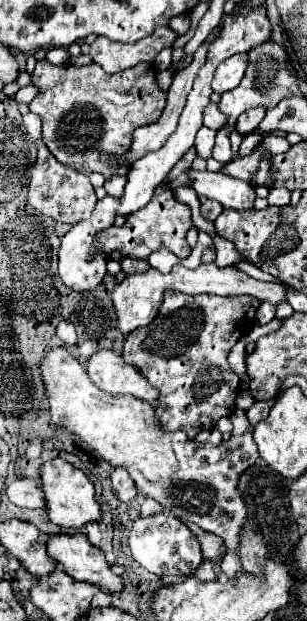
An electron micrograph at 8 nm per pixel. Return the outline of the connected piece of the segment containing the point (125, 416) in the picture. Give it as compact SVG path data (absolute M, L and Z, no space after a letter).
M52 347L40 359L38 369L46 387L52 423L78 435L112 467L126 467L140 495L158 501L164 509L182 509L168 513L220 535L228 549L228 557L222 557L220 567L232 579L242 569L234 547L238 545L238 531L246 521L246 505L236 485L240 473L258 459L252 431L220 445L194 443L182 431L164 433L156 427L154 407L150 403L132 395L104 393L88 379L84 367L64 347Z

